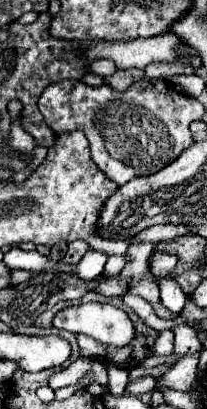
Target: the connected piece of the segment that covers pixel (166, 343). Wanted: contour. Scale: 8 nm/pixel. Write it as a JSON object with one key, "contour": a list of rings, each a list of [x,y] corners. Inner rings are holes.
{"contour":[[[159,331],[159,341],[153,351],[159,355],[169,355],[173,351],[173,331]]]}

